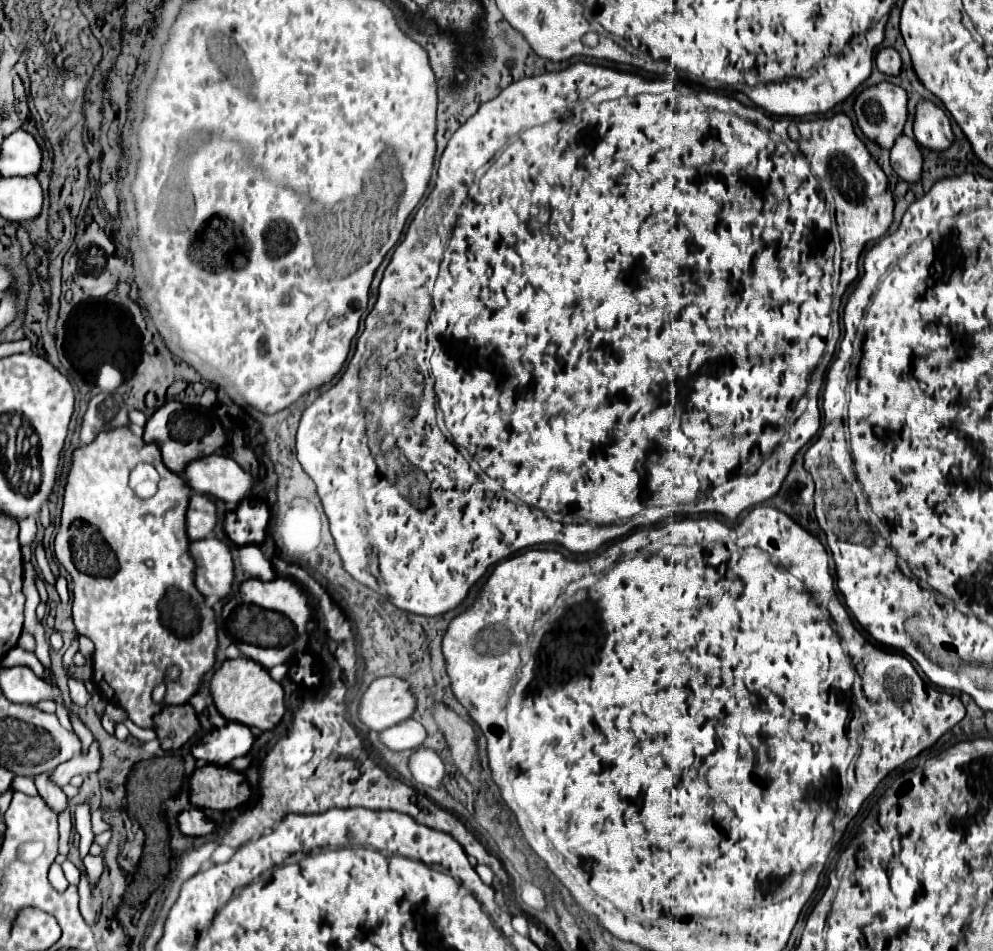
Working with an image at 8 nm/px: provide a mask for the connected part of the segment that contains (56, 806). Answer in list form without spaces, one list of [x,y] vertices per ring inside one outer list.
[[[42,774],[36,778],[36,788],[38,788],[40,798],[46,802],[46,806],[50,810],[54,810],[56,814],[60,814],[68,808],[68,800],[66,800],[62,788],[52,786],[52,782],[48,782],[48,774]]]

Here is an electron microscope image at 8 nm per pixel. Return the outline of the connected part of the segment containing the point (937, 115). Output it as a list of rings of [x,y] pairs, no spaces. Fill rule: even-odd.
[[[928,100],[918,102],[914,114],[914,138],[920,146],[930,150],[946,150],[954,140],[946,112]]]

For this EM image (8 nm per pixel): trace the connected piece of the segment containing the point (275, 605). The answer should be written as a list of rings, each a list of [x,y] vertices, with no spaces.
[[[244,580],[238,592],[244,602],[262,604],[266,610],[274,610],[288,616],[296,628],[306,628],[310,620],[312,610],[308,606],[308,598],[302,590],[298,590],[298,586],[292,580]]]

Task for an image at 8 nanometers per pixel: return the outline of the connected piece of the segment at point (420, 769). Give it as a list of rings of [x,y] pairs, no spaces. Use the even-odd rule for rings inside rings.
[[[416,748],[410,756],[408,756],[408,768],[414,776],[414,780],[418,784],[424,786],[432,786],[438,788],[442,786],[442,778],[444,778],[444,762],[442,758],[430,750],[430,748]]]

